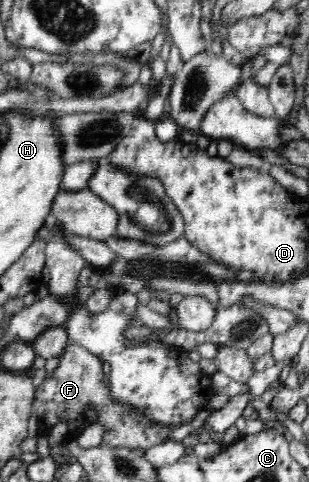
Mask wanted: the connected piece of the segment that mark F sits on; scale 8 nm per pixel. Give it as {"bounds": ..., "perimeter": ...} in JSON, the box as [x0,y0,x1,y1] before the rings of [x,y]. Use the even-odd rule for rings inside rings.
{"bounds":[32,343,172,452],"perimeter":[[[67,343],[60,362],[52,374],[45,377],[43,383],[36,389],[32,412],[37,414],[39,423],[46,429],[53,429],[62,420],[67,424],[69,431],[65,434],[63,442],[76,439],[87,425],[99,424],[104,427],[101,445],[118,448],[126,447],[146,452],[156,444],[170,441],[172,428],[165,423],[157,423],[138,413],[132,405],[114,401],[110,397],[110,379],[104,375],[103,361],[99,356],[92,354],[88,349],[78,343]],[[86,412],[94,412],[96,418],[90,421]]]}

